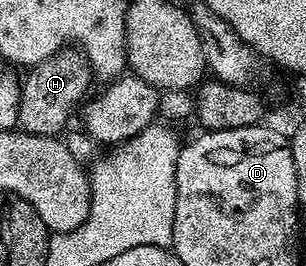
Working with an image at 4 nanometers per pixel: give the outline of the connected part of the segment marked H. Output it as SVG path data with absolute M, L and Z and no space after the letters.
M67 46L55 56L33 65L27 76L21 77L19 120L21 131L37 136L58 136L61 128L70 120L74 104L81 105L87 99L92 73L90 63L77 47Z

